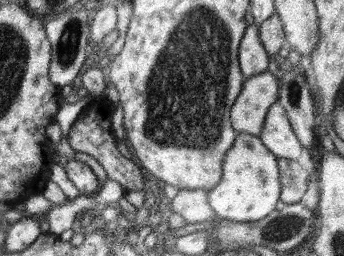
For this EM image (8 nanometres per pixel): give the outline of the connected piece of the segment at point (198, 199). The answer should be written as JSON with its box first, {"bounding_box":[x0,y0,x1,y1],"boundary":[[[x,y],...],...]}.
{"bounding_box":[171,188,216,223],"boundary":[[[179,188],[171,200],[173,210],[187,223],[198,223],[216,219],[215,211],[209,204],[207,190],[185,190]]]}

